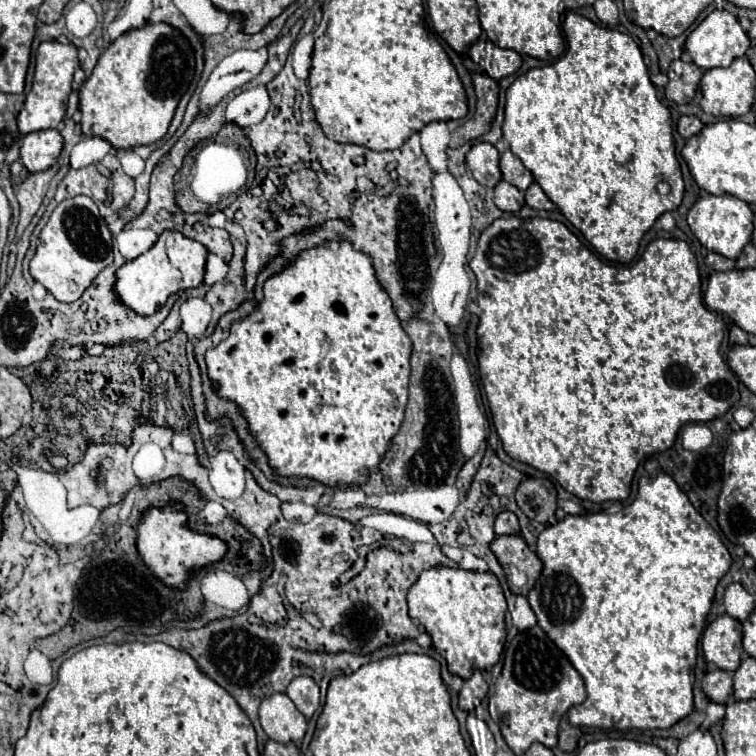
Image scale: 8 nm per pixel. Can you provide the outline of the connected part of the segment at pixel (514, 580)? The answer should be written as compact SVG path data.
M503 535L491 543L491 551L503 565L510 590L517 595L527 595L541 575L541 559L527 547L519 535Z

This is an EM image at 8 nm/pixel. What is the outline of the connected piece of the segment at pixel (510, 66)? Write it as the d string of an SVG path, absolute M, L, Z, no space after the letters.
M485 37L471 45L469 55L479 57L479 67L493 79L503 79L521 67L521 55L517 51L501 49Z

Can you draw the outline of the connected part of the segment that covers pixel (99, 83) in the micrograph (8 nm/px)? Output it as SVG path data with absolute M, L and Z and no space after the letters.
M143 25L139 29L131 29L115 39L99 57L91 77L83 83L79 91L79 109L81 109L81 129L87 137L103 137L115 149L129 149L137 145L151 145L165 137L173 113L177 109L179 99L187 91L195 75L195 51L187 37L179 33L179 29L171 29L171 25Z

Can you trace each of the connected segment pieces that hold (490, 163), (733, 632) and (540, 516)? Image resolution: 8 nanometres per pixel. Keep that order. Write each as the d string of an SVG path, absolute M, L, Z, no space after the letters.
M475 143L467 153L467 169L485 187L495 187L501 181L499 151L491 143Z
M719 615L701 637L705 661L717 669L735 671L741 663L741 637L741 623L729 615Z
M547 477L525 479L515 491L515 499L519 509L539 523L547 523L557 511L557 489Z

